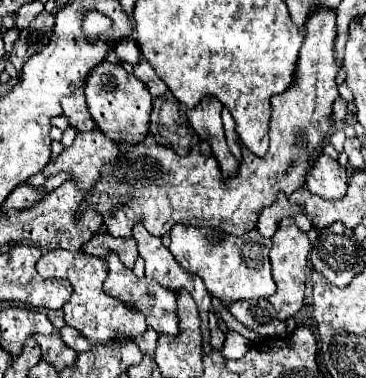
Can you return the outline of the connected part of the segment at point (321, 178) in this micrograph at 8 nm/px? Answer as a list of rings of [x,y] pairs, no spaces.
[[[318,153],[306,175],[306,189],[324,199],[342,199],[346,195],[346,169],[336,159]]]

